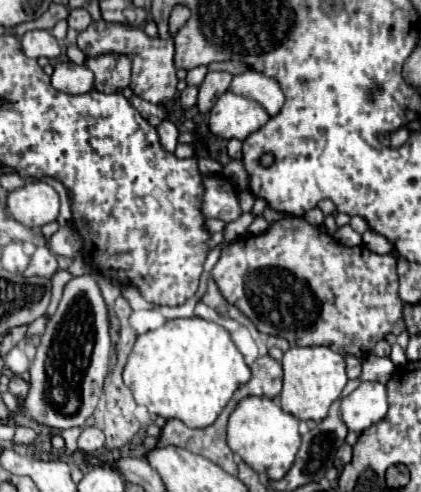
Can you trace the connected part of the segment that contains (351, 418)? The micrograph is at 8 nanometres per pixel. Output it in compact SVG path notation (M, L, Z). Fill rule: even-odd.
M362 382L352 394L340 400L340 416L348 430L356 434L380 422L386 412L386 386L380 382Z

